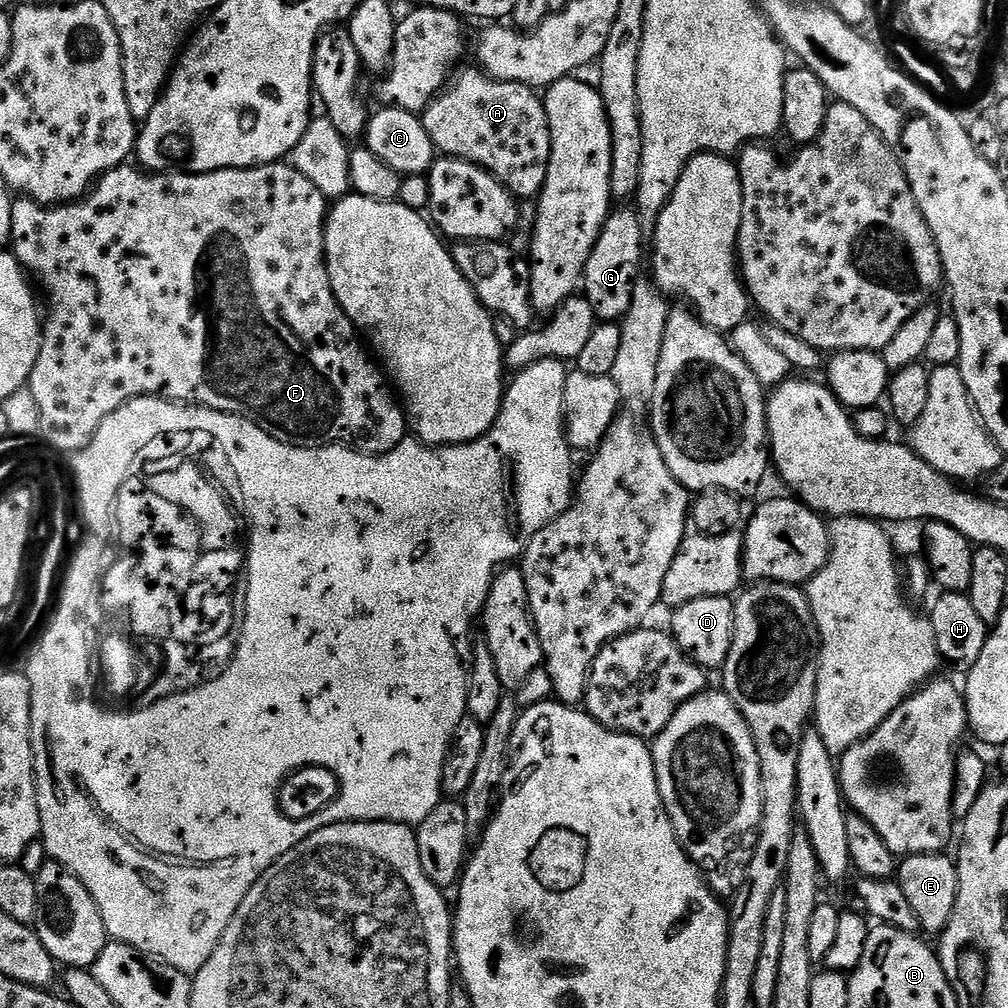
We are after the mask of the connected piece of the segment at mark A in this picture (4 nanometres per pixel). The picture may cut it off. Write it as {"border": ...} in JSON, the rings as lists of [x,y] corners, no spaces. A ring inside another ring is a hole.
{"border":[[[473,66],[461,74],[460,80],[453,79],[439,94],[428,101],[422,113],[426,134],[434,142],[441,157],[453,156],[466,162],[474,162],[498,178],[504,187],[517,198],[536,198],[544,189],[546,170],[550,166],[550,122],[546,118],[546,106],[537,89],[522,82],[495,80],[493,76]]]}

